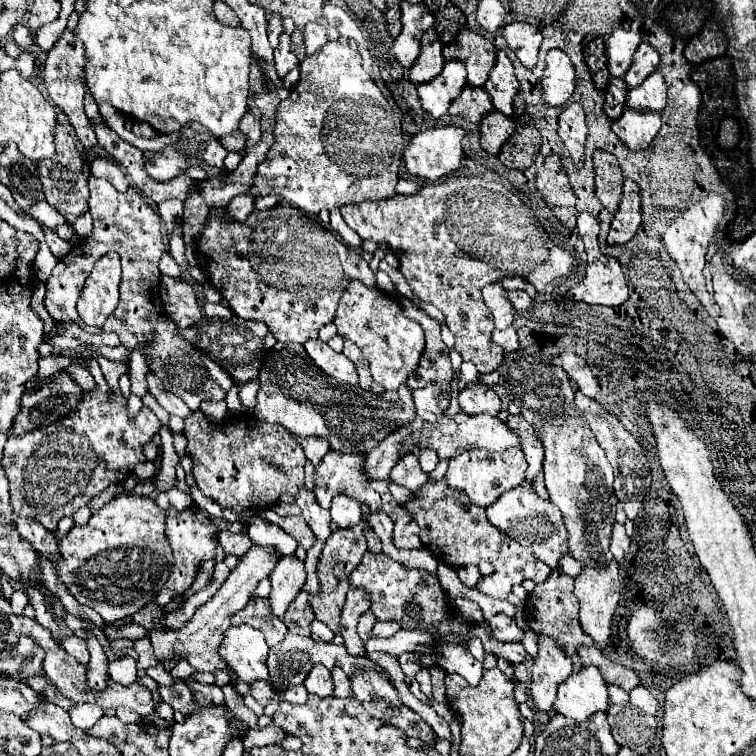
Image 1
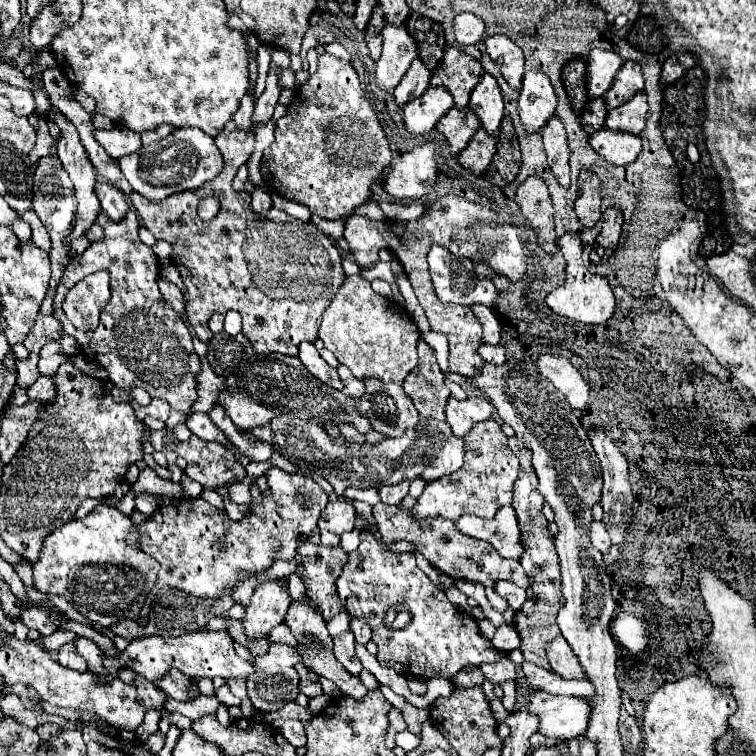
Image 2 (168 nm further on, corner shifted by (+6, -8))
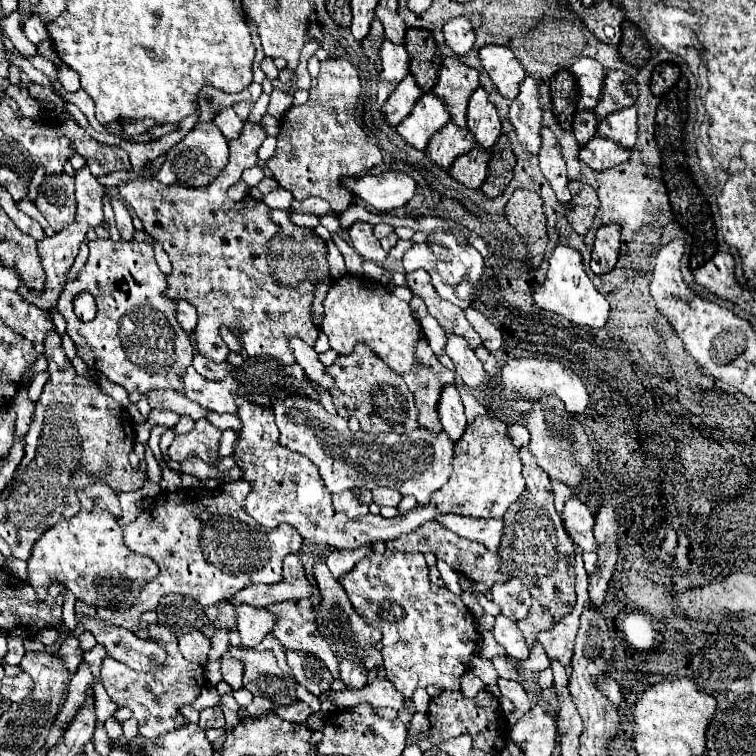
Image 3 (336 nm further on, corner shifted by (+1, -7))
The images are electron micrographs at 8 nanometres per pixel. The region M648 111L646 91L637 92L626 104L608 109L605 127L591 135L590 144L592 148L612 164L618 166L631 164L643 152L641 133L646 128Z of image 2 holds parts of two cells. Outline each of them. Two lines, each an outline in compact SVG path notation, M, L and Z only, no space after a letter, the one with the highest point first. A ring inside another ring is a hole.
M646 91L637 92L626 104L608 109L605 127L614 131L641 135L649 111Z
M606 127L591 135L590 144L605 160L618 166L631 164L643 152L641 135Z

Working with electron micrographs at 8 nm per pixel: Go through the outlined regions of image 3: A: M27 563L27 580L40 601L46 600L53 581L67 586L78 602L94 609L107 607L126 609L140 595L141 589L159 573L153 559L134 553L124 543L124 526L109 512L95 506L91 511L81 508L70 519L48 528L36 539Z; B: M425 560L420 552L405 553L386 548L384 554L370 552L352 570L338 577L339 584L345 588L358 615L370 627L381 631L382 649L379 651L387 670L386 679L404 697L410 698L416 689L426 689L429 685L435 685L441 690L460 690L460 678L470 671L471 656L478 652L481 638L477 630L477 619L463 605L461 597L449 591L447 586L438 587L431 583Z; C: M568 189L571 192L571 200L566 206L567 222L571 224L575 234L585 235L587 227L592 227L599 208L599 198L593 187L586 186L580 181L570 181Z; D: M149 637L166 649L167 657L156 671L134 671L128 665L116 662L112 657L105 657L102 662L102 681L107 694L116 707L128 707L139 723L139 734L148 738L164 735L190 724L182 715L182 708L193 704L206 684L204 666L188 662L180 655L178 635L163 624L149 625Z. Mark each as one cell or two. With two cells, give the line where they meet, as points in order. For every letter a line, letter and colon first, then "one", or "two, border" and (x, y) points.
A: one
B: one
C: one
D: one

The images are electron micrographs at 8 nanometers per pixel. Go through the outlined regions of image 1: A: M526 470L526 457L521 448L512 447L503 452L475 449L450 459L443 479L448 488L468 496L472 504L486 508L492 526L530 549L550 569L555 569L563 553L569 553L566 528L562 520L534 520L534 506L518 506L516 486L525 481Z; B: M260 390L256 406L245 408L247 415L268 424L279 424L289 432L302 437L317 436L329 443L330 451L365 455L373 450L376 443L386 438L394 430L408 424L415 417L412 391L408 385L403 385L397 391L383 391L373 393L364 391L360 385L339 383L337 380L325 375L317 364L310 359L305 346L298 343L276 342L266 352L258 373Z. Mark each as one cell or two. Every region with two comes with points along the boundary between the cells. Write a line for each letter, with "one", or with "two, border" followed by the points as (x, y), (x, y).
A: two, border (515, 488), (502, 493), (486, 508)
B: one

